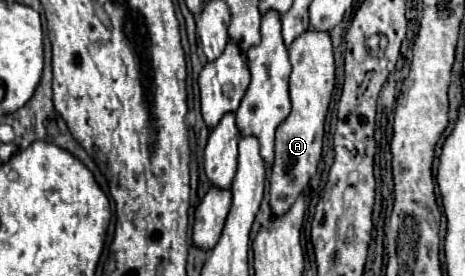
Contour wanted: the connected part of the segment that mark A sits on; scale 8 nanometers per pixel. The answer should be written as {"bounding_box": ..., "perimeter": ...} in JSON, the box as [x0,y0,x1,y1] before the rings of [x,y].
{"bounding_box":[269,30,335,216],"perimeter":[[[307,30],[289,46],[289,58],[293,66],[289,78],[289,94],[293,108],[287,120],[277,128],[277,138],[275,138],[275,164],[269,184],[269,206],[273,216],[287,214],[291,204],[299,198],[299,194],[307,188],[311,176],[317,172],[317,164],[321,158],[325,116],[335,88],[333,48],[327,32]]]}

